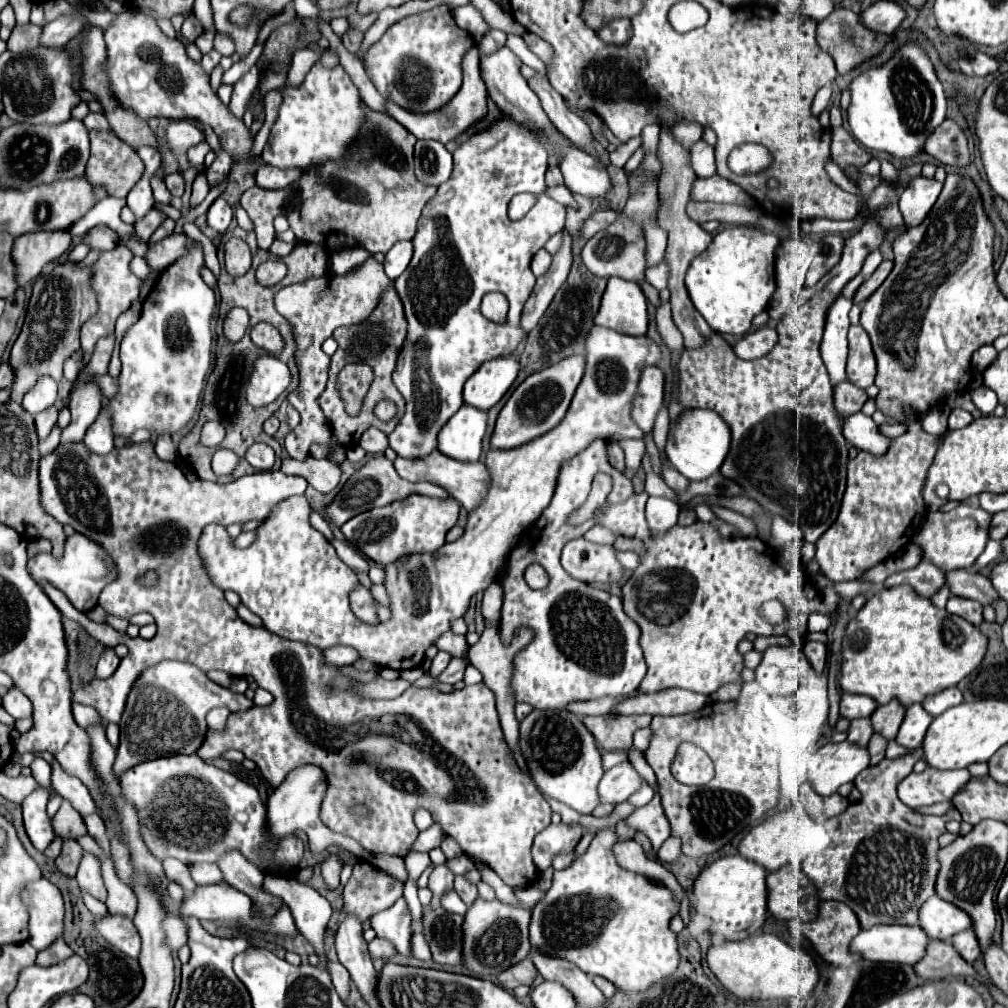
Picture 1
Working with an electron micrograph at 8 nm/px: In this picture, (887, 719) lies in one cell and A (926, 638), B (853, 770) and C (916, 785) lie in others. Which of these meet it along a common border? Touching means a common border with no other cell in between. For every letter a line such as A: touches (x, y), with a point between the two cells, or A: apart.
A: touches (891, 700)
B: apart
C: apart

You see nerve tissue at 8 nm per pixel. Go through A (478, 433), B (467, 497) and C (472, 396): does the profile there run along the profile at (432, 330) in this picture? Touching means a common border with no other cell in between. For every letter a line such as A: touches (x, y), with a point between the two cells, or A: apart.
A: touches (445, 424)
B: touches (416, 458)
C: touches (478, 368)

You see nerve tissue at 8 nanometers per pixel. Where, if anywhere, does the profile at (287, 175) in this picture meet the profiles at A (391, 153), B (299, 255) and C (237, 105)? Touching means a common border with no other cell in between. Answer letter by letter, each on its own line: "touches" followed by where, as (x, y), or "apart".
A: touches (280, 188)
B: apart
C: apart

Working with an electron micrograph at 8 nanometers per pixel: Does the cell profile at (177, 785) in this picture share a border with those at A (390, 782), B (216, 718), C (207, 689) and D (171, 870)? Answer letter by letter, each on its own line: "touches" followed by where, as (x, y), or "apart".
A: touches (202, 758)
B: apart
C: touches (157, 758)
D: touches (176, 858)

